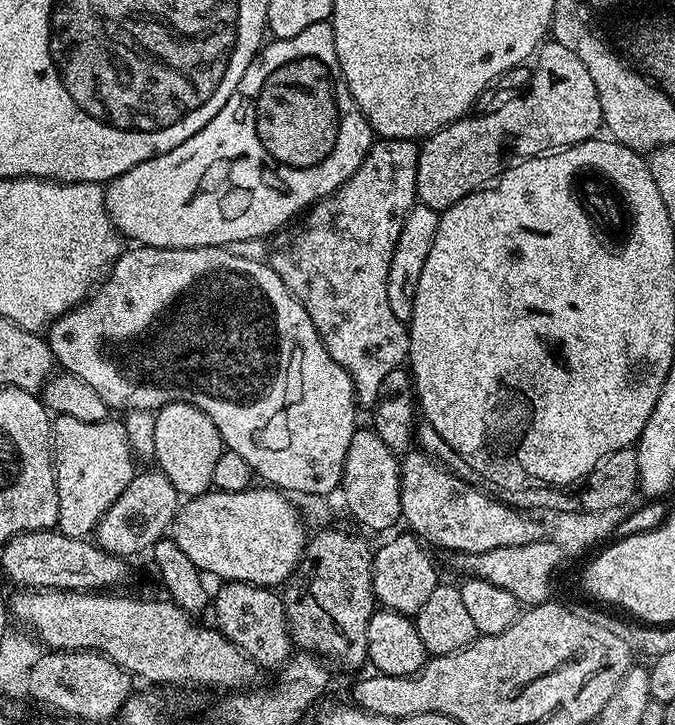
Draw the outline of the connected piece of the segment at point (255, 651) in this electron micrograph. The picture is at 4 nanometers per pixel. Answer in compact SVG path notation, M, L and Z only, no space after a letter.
M225 581L218 587L212 600L217 629L255 661L257 667L274 670L286 664L294 645L288 634L288 623L285 622L283 597L273 589L258 587L256 584Z

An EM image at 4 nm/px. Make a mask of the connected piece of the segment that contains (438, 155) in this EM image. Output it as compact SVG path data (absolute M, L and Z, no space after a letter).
M552 38L540 45L534 57L534 63L536 63L536 69L532 72L532 81L521 96L498 105L493 112L484 112L481 116L476 116L477 114L461 116L460 119L447 124L445 128L427 137L420 144L418 178L416 179L416 199L419 203L430 206L438 213L445 212L450 206L454 206L454 202L485 187L501 171L505 163L503 160L511 152L516 155L516 158L543 156L561 148L573 148L575 144L593 139L599 133L596 131L601 131L604 120L598 92L581 59Z

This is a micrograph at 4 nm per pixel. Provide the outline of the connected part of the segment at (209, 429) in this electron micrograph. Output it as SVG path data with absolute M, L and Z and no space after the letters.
M167 404L156 412L154 422L154 454L159 471L170 478L181 497L200 496L212 488L214 465L226 451L218 426L202 410L189 404Z

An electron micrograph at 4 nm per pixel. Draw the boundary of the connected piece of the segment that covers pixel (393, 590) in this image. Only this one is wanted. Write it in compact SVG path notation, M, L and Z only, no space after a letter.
M415 535L396 536L377 547L372 554L372 592L381 609L415 617L418 610L434 594L438 583L433 553Z

